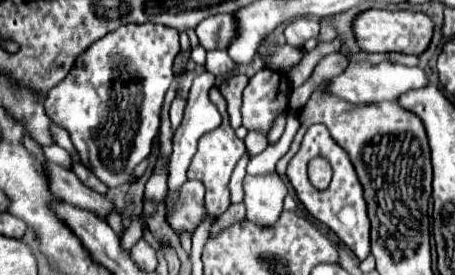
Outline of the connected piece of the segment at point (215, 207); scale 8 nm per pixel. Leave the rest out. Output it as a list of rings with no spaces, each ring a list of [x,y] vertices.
[[[218,87],[210,89],[210,101],[218,107],[218,111],[222,115],[222,125],[220,125],[220,129],[214,129],[212,133],[206,133],[200,139],[198,151],[196,151],[196,155],[190,163],[190,169],[188,169],[188,179],[198,179],[198,181],[204,183],[204,187],[206,187],[206,211],[212,217],[220,217],[230,207],[230,203],[224,203],[224,197],[230,197],[228,181],[230,181],[234,165],[244,155],[246,147],[244,147],[244,141],[238,139],[236,133],[230,127],[230,117],[228,117],[228,111],[226,111],[226,99],[218,91]]]

